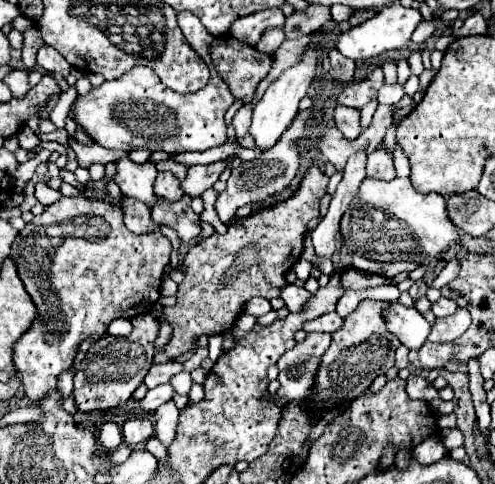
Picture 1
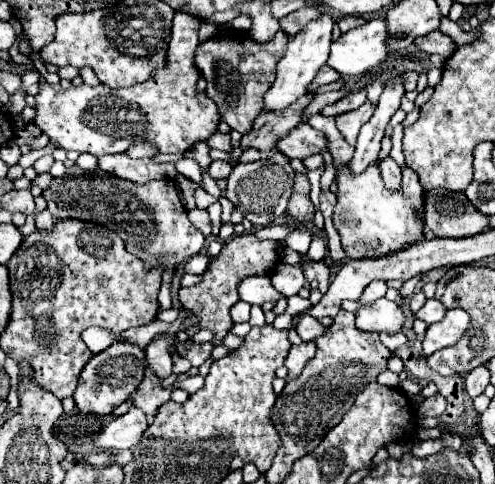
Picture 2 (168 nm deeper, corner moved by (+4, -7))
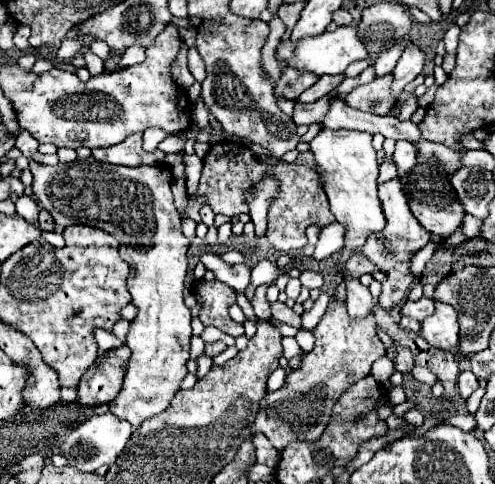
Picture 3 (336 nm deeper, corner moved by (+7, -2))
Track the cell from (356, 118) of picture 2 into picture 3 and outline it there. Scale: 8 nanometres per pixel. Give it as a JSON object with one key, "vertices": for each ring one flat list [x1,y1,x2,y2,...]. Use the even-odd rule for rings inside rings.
{"vertices":[[392,75,374,79,372,83,356,87,346,97,346,105,352,109,376,113,376,115,388,115,396,103,396,99,388,99,388,87,390,87]]}

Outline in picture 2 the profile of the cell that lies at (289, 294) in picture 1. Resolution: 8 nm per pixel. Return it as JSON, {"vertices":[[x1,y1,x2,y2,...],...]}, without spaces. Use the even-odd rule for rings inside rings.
{"vertices":[[251,276,239,282,239,296,247,304,263,304,263,302,277,302,281,294,273,288,269,276]]}

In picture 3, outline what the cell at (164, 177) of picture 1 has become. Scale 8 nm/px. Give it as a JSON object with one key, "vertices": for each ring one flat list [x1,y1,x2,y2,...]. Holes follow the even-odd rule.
{"vertices":[[92,157,76,159,74,163,60,163,56,167,36,163,30,159,30,171,34,175,32,191,36,201,42,209,46,209,60,227,68,225,92,225,108,231,112,237,120,241,120,255,130,263,130,277,128,277,128,291,132,295,132,303,140,309,126,345,132,349,130,367,124,377,122,391,110,403,110,411,138,427,144,419,158,415,168,407,176,391,180,389,180,381,186,377,186,361,188,361,188,343,192,335,190,327,190,309,184,305,184,279,188,271,188,247,190,239,184,237,180,227,178,211,172,203,172,171,164,165,160,167,120,167,110,163,100,163]]}

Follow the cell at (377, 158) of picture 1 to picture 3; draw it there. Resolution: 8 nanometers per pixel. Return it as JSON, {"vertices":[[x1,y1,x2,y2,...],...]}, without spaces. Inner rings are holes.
{"vertices":[[394,177,390,181,380,183,378,185,378,195,380,195,380,201,384,203,384,215,386,215,388,223,386,223,384,231,370,237,372,241,364,245,364,255,368,255,368,259,372,259,388,275,388,281,382,283,382,295,378,299,378,305,382,309,390,311,408,293,408,289,414,281,414,275,410,275,410,255,414,251,422,249,430,241,430,233,424,231,424,227,412,215,400,177]]}

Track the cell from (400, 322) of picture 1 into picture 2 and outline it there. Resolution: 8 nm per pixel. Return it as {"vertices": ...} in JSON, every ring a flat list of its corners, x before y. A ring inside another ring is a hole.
{"vertices":[[379,298,355,312,355,326,367,332,399,332,403,330,403,312,397,302]]}

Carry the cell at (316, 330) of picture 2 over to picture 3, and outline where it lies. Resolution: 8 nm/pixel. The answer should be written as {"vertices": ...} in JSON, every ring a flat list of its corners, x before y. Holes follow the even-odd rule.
{"vertices":[[280,301,272,303,272,317,278,319,280,323,288,323,288,325,292,325,292,327,296,327,296,329,302,327,300,315,298,315,294,309,290,309,286,303,280,303]]}

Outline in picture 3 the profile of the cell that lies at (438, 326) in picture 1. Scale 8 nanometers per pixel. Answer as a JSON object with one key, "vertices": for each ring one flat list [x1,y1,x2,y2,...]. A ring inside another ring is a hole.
{"vertices":[[436,301,436,311,428,319,422,321,420,329,422,339,434,347,434,349,444,349,452,351,458,341,458,313,452,305]]}

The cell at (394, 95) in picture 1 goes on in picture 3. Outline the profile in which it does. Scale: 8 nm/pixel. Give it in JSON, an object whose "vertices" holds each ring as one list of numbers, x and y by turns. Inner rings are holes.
{"vertices":[[408,45,402,53,402,57,396,63,396,69,392,73,392,95,400,95,402,89,416,77,422,73,424,67,424,53,416,47,416,45]]}

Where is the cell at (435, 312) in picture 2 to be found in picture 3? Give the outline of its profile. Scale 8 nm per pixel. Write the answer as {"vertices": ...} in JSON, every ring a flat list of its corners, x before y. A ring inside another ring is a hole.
{"vertices":[[420,297,418,301,406,301,402,307,402,315,414,317,416,321,424,321,426,317,430,317,434,311,434,301,428,297]]}

